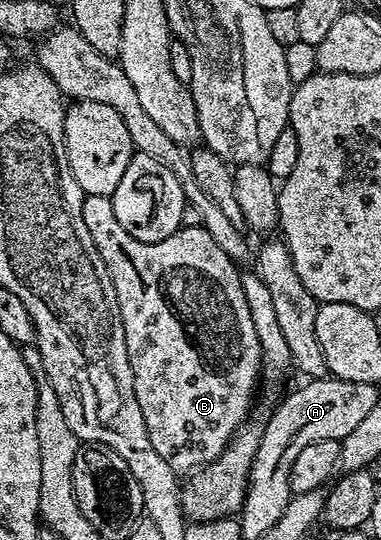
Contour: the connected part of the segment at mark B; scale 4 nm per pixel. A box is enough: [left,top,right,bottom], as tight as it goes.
[81,194,263,476]

